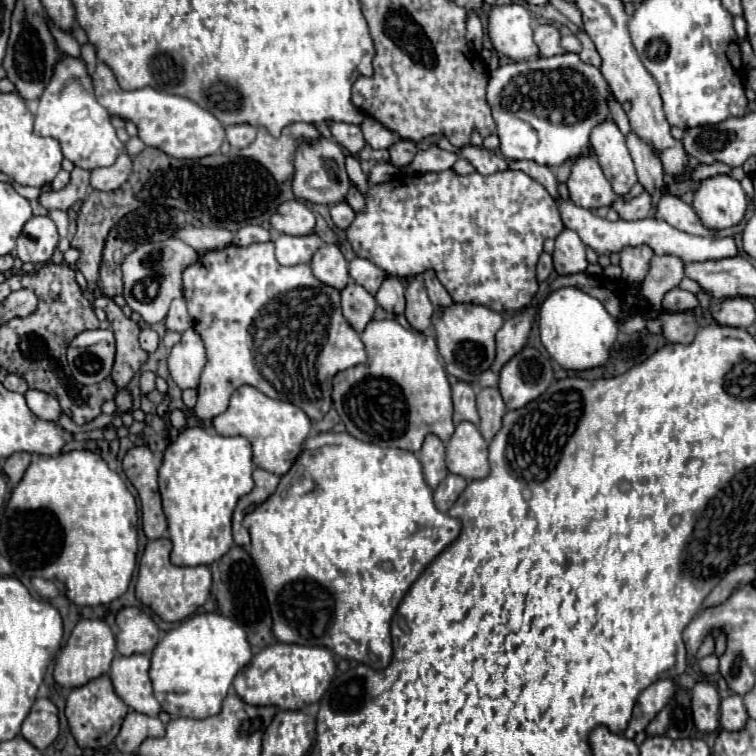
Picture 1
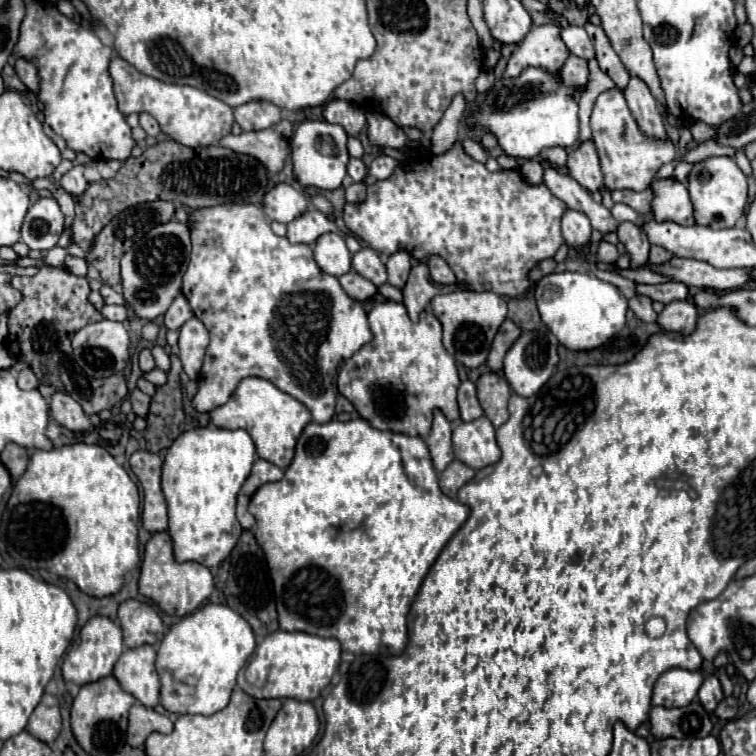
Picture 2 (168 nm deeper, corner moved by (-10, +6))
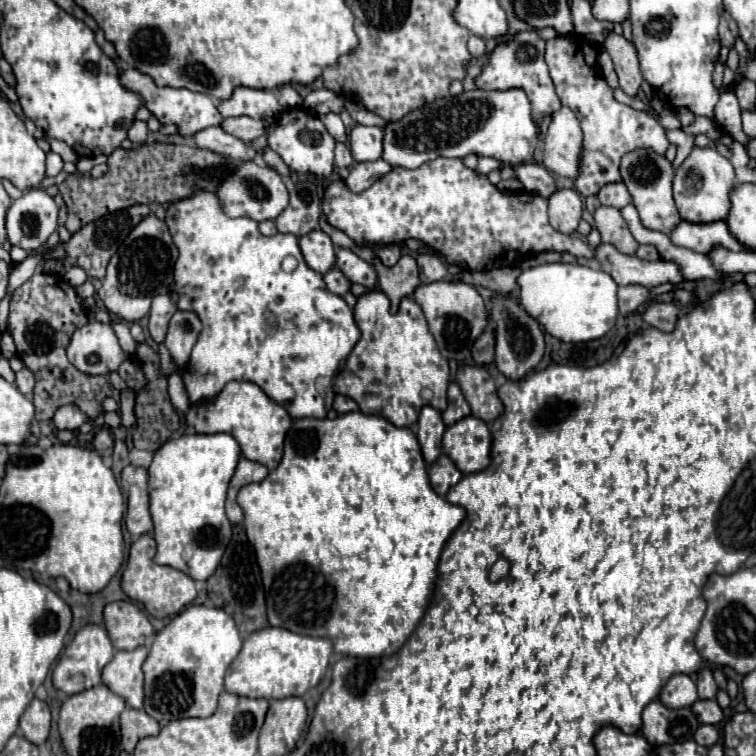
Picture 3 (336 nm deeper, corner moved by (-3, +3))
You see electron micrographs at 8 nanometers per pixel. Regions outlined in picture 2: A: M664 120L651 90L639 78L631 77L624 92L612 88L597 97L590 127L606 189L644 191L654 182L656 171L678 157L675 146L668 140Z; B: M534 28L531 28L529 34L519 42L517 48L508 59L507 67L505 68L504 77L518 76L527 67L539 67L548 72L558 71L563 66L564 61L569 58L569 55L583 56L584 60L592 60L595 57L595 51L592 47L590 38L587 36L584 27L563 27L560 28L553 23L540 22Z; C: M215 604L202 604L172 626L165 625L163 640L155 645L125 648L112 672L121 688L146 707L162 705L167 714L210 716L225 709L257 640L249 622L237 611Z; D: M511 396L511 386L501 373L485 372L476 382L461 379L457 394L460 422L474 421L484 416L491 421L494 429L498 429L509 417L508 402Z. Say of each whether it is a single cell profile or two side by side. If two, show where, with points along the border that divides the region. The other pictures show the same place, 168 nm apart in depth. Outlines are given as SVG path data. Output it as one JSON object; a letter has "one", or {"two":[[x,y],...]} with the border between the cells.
{"A":{"two":[[624,92],[626,104],[636,125],[650,138],[667,140]]},"B":{"two":[[561,28],[560,37],[570,53]]},"C":{"two":[[151,646],[155,650],[154,668],[160,685],[160,703]]},"D":{"two":[[476,382],[476,396],[484,415]]}}

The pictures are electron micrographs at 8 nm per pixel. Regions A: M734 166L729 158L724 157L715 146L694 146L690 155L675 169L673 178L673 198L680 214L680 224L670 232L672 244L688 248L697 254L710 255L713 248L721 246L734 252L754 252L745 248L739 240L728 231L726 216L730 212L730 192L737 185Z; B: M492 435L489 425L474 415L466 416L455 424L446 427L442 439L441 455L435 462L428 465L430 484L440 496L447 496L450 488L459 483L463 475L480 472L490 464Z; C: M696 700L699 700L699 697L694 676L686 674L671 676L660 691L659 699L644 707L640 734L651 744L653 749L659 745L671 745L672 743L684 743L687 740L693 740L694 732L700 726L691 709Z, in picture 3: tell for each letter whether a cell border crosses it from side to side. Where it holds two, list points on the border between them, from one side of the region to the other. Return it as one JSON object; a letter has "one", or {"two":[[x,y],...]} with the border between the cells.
{"A":{"two":[[681,220],[684,219],[696,223],[715,221],[717,219],[724,221]]},"B":{"two":[[441,453],[445,453],[449,457],[462,475]]},"C":{"two":[[659,699],[661,703],[668,707],[690,707]]}}

